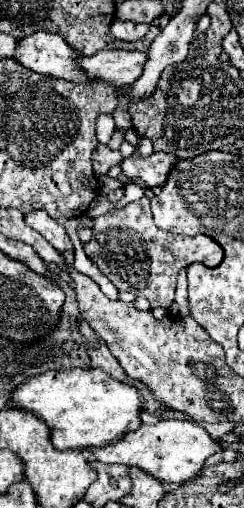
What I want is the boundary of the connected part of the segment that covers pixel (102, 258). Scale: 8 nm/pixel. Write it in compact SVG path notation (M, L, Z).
M148 197L96 217L92 239L84 243L84 251L98 265L98 269L118 287L118 291L130 291L138 297L146 297L152 307L164 309L174 303L176 275L182 267L188 267L196 261L208 267L216 267L224 257L222 247L206 235L188 237L158 229L152 221Z

